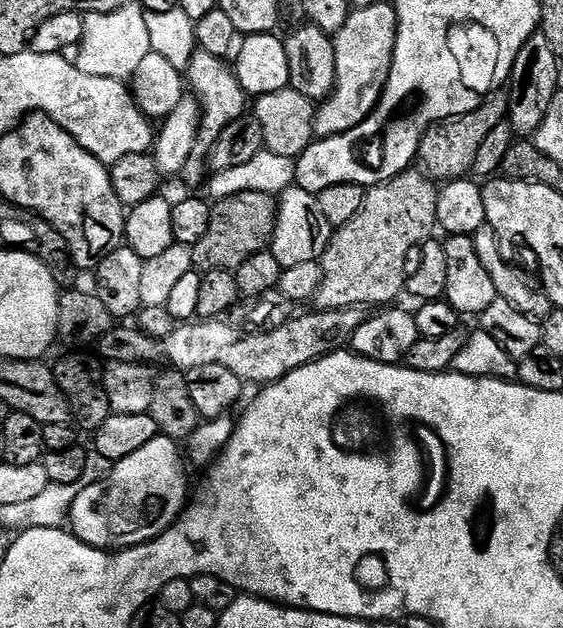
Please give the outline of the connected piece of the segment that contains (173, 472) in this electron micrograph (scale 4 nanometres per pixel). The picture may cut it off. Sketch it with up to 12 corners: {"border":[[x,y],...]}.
{"border":[[165,435],[114,461],[73,502],[78,540],[122,550],[189,503],[185,456]]}

